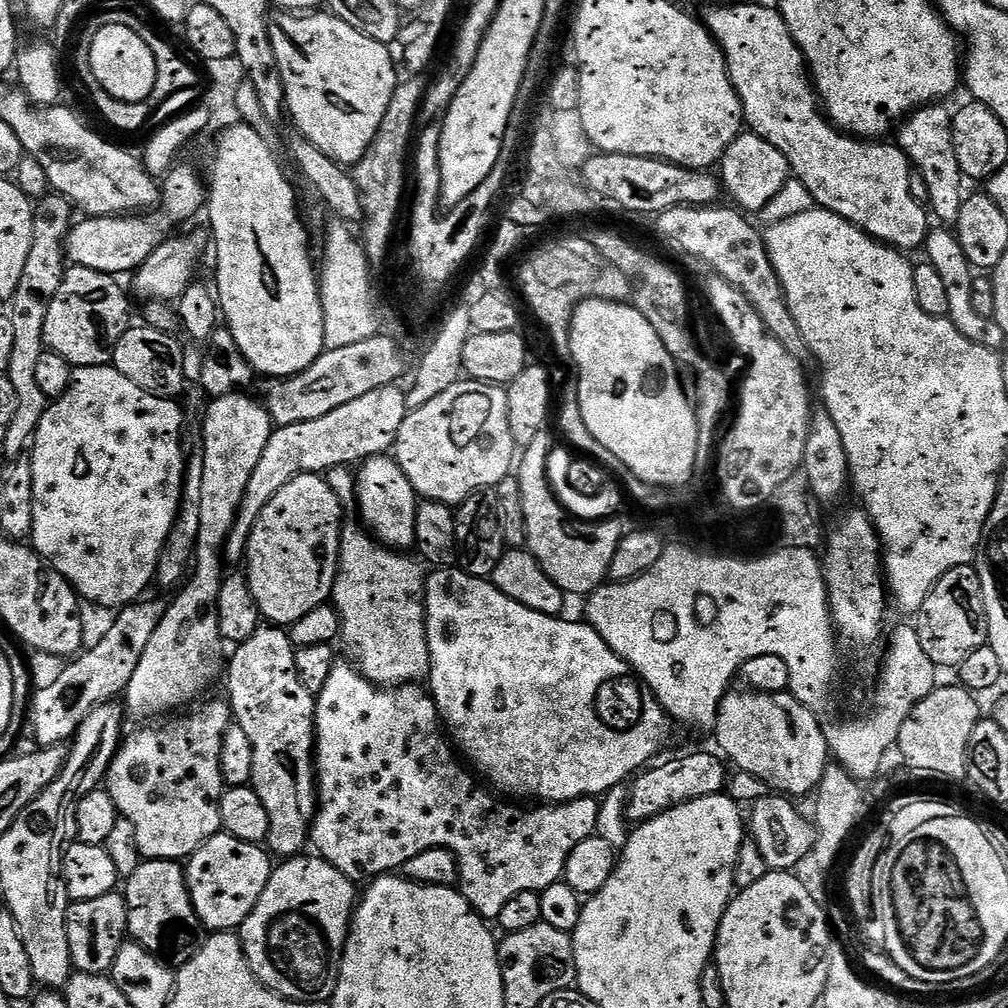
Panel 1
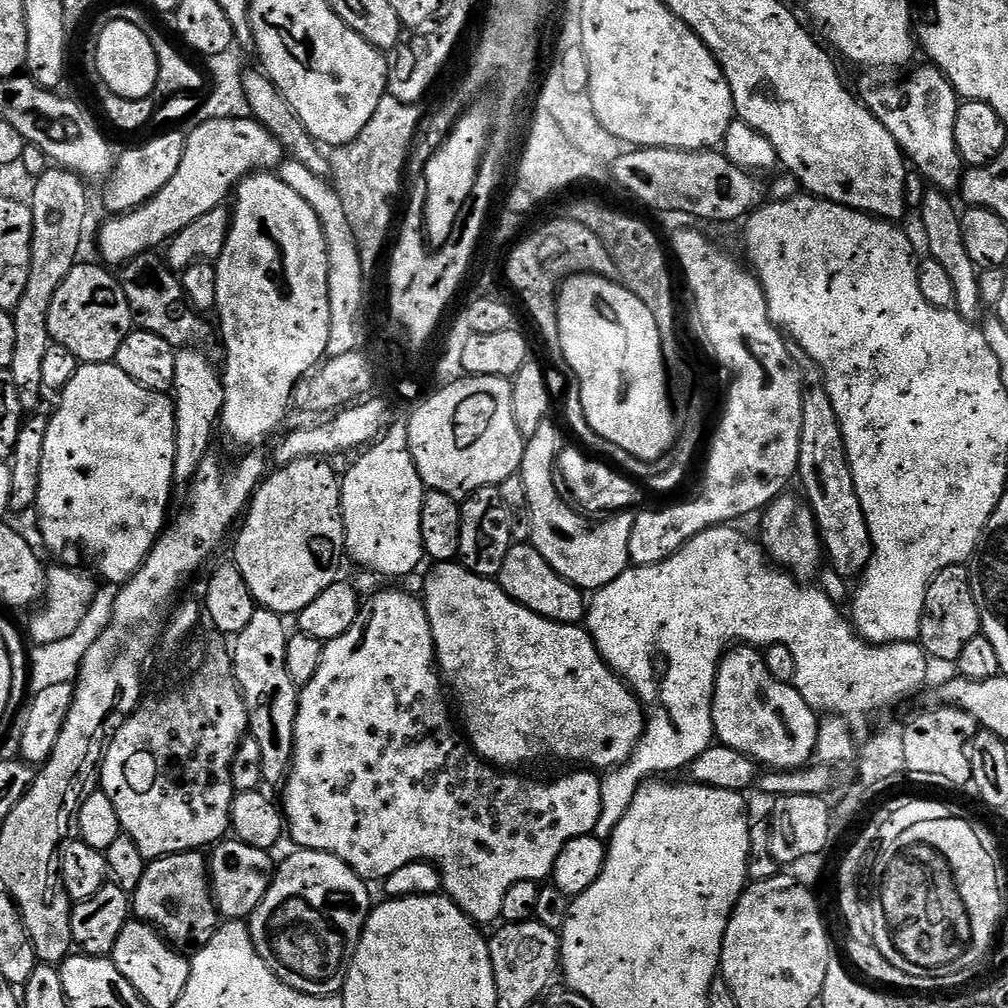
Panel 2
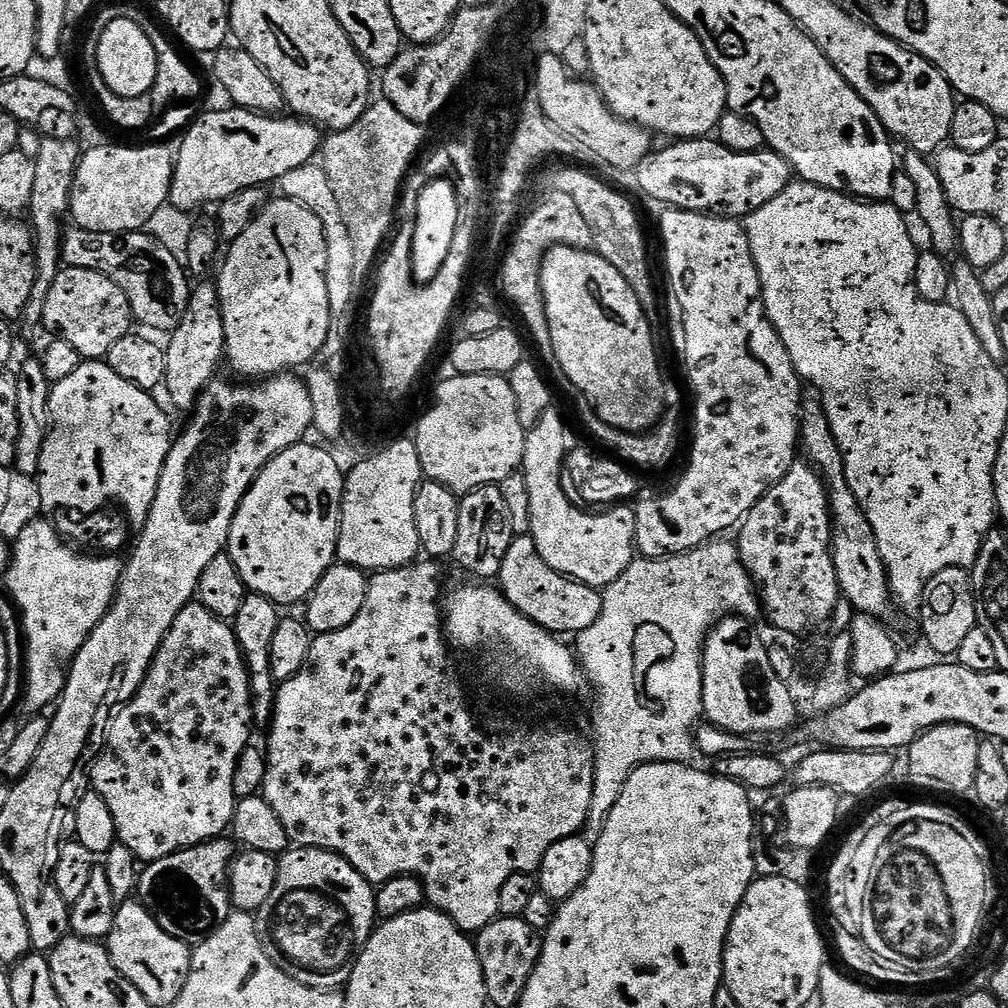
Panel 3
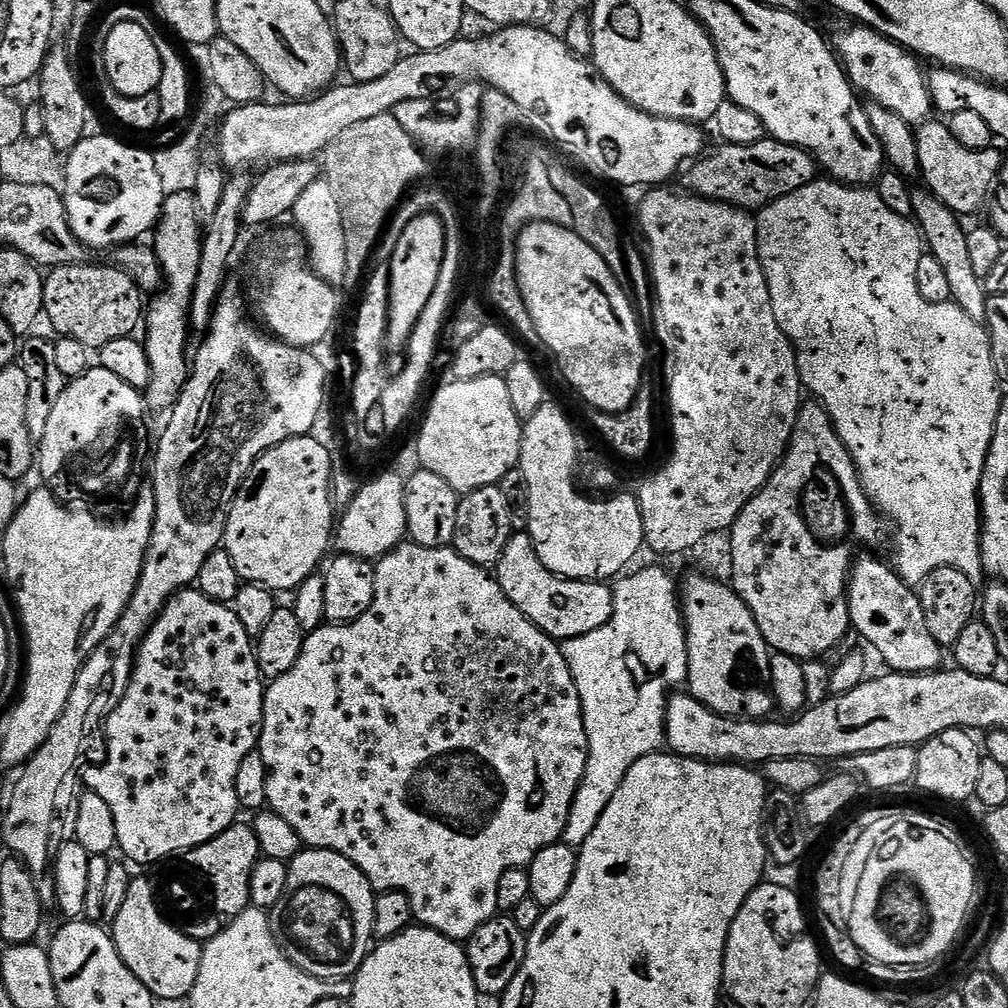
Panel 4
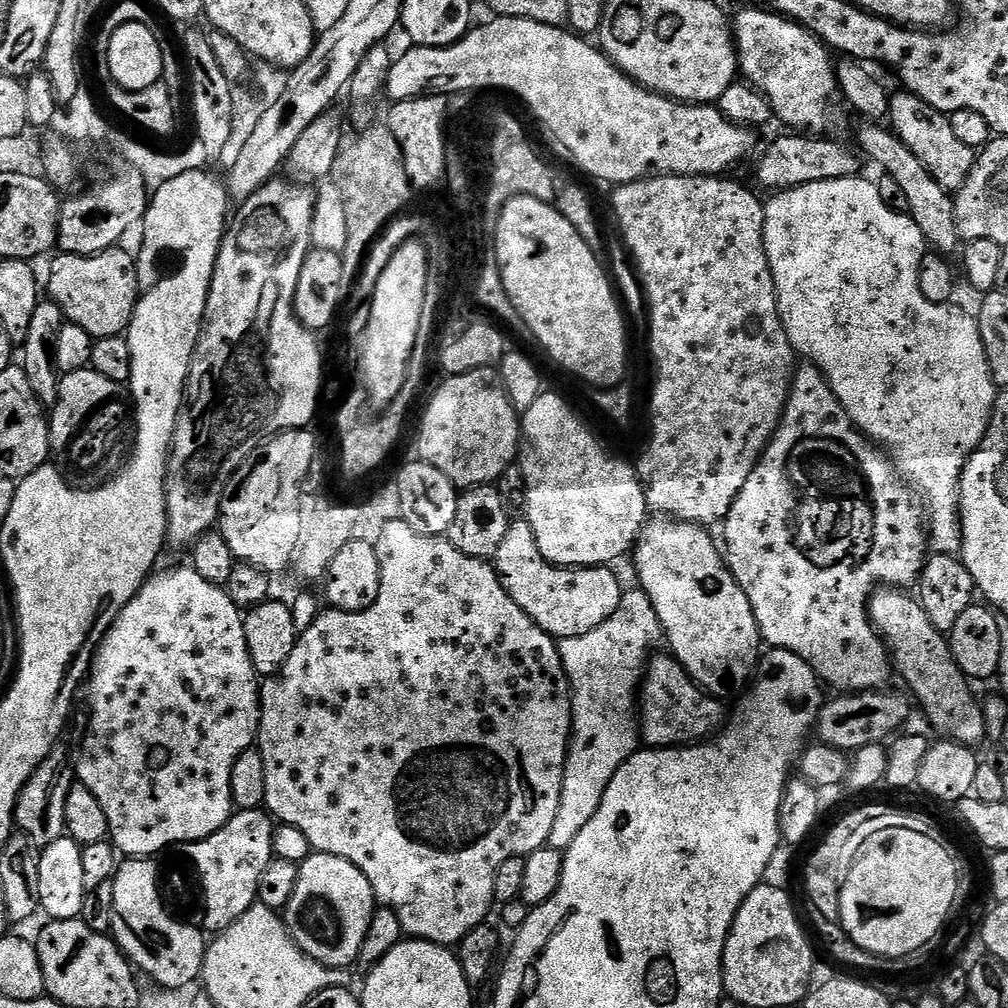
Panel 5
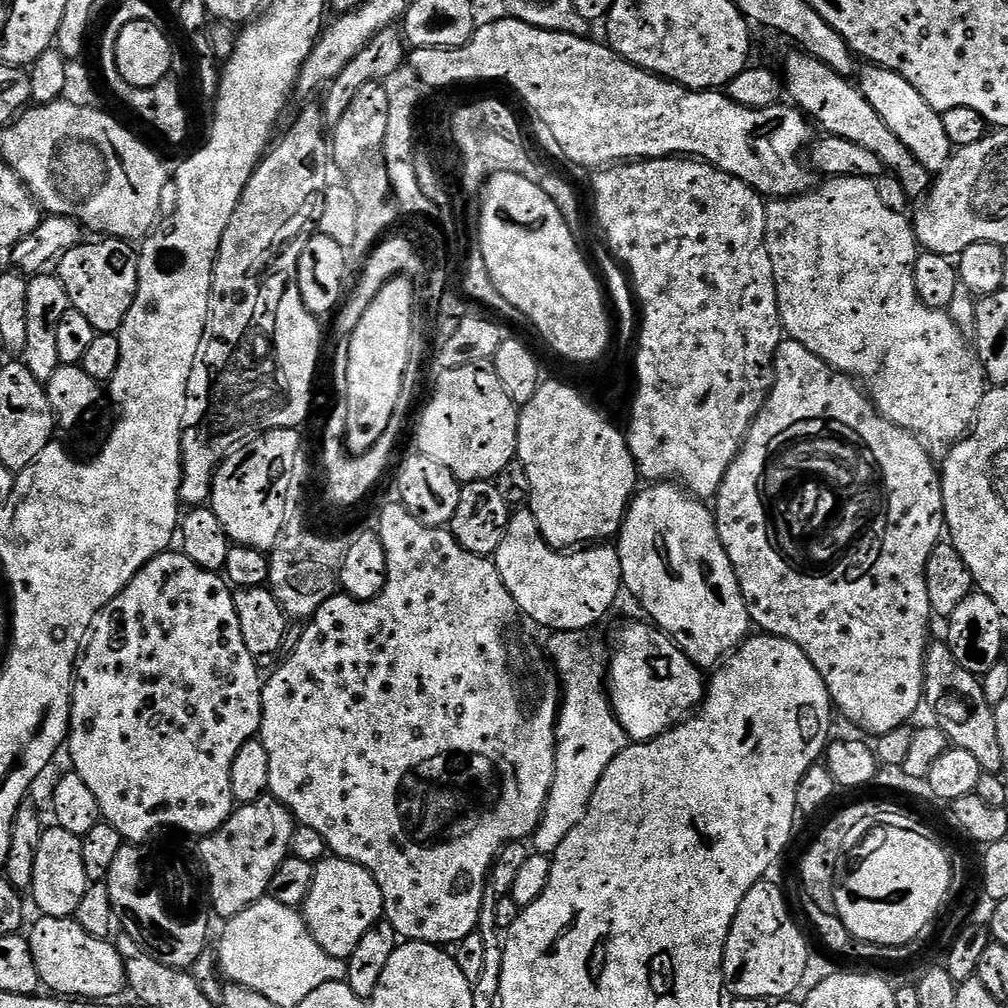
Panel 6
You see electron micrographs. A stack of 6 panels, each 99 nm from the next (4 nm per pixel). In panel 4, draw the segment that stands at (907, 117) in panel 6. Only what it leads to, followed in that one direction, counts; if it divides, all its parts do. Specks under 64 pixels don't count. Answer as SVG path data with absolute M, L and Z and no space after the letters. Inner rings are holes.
M929 118L915 129L920 176L928 183L925 184L927 191L938 197L951 212L967 218L984 203L989 203L988 195L991 194L992 187L993 192L997 187L1002 161L995 147L975 152L962 146L962 142L958 142L958 138L950 134L947 123L943 119L936 119L940 118Z

